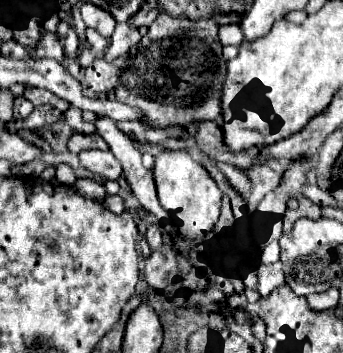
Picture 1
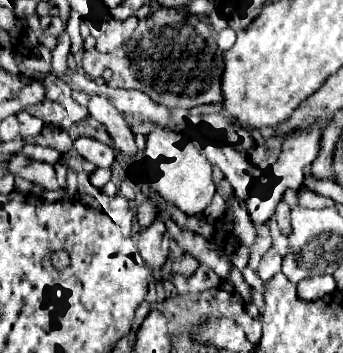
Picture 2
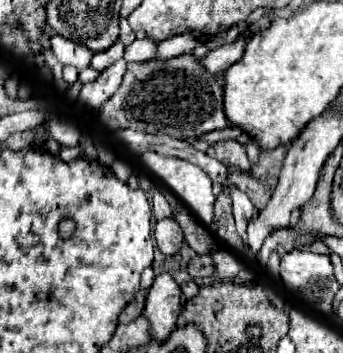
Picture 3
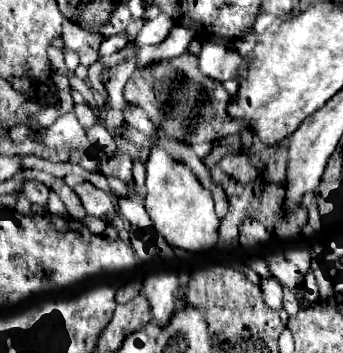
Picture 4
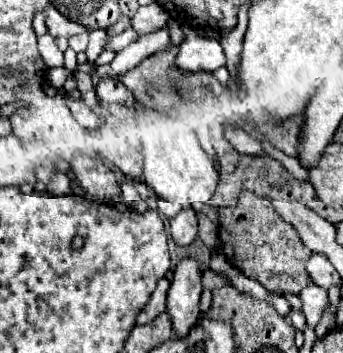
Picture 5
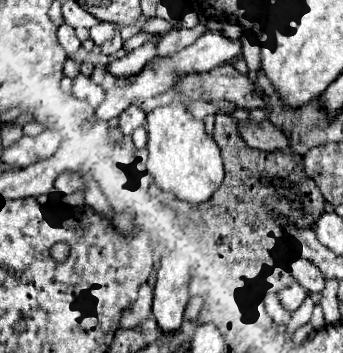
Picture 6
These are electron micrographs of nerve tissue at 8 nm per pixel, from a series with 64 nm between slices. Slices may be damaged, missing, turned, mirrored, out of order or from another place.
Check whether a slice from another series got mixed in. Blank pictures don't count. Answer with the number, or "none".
none

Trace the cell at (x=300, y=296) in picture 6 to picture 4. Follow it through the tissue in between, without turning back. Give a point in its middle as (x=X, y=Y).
(x=288, y=275)

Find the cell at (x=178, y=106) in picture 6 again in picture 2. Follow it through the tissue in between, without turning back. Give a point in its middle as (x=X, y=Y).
(x=176, y=169)

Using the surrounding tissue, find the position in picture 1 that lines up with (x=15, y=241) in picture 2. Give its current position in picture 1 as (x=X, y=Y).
(x=8, y=227)

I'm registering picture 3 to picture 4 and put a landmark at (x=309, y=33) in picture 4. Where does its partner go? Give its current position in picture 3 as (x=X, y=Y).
(x=306, y=20)

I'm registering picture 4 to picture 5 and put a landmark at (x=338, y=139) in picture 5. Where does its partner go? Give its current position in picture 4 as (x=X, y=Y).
(x=335, y=151)

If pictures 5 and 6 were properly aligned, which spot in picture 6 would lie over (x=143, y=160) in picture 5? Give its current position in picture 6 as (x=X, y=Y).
(x=147, y=158)

